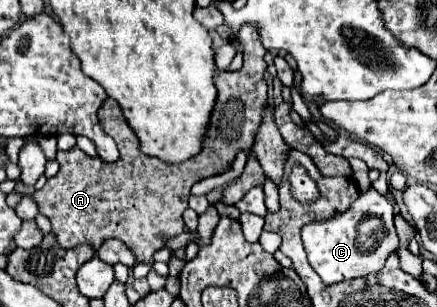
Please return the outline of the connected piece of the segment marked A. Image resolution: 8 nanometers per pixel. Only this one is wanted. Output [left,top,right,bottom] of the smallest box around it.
[33,23,267,263]

